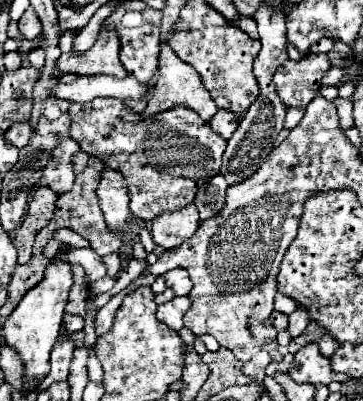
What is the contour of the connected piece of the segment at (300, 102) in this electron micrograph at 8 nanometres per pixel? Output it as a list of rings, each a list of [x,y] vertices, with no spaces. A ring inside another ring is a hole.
[[[309,54],[301,60],[287,60],[279,66],[275,74],[275,86],[279,98],[285,106],[295,106],[305,110],[305,106],[315,98],[321,88],[321,80],[329,70],[327,54]]]

